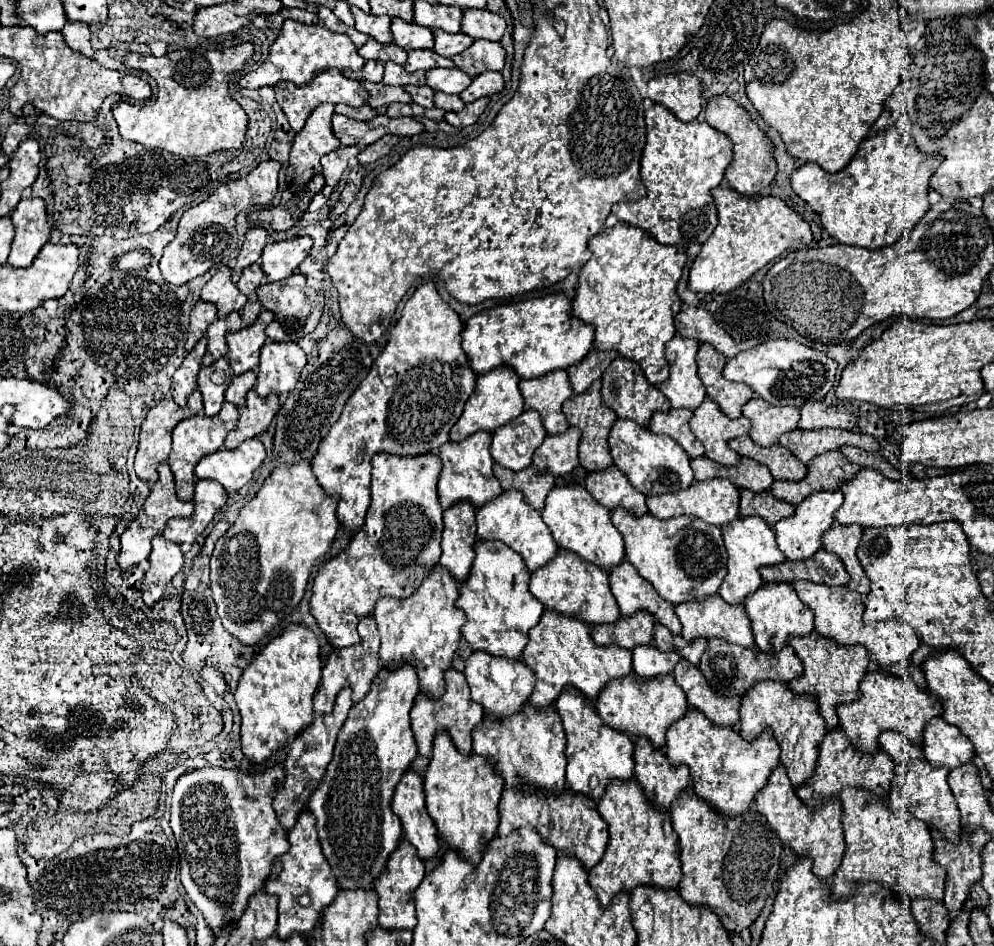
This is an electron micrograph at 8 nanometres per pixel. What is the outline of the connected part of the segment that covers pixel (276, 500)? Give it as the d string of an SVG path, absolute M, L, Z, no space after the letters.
M297 463L297 465L289 465L289 467L277 467L277 469L271 473L271 477L263 483L263 487L259 489L259 493L241 509L241 513L239 513L237 521L233 523L233 527L231 527L225 535L221 535L221 539L217 541L217 545L215 545L215 549L213 549L213 555L211 555L211 591L213 591L213 599L215 599L217 613L219 613L219 617L221 617L223 627L225 627L239 643L243 643L243 645L257 645L263 637L267 637L267 635L283 621L283 617L287 617L287 613L291 613L291 611L299 605L299 601L303 599L303 593L305 593L305 587L307 587L311 569L315 567L317 559L321 559L323 555L329 553L331 543L333 543L333 539L335 539L335 533L337 533L337 527L339 527L335 509L337 509L337 499L329 499L329 497L321 491L321 487L319 487L319 483L317 483L317 479L315 479L315 475L313 475L309 463Z

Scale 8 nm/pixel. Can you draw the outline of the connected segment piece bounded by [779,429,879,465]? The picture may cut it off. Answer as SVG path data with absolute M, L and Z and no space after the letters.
M795 429L781 435L779 445L789 449L801 463L809 463L821 453L837 451L843 445L853 445L865 451L879 451L879 443L871 435L843 429L823 429L823 431L803 431Z

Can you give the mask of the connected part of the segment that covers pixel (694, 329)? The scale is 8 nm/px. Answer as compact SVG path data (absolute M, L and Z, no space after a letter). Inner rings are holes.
M691 307L691 309L679 311L675 317L675 327L677 327L679 337L695 339L699 343L709 343L719 353L723 353L727 359L731 359L739 353L731 335L725 333L705 309Z

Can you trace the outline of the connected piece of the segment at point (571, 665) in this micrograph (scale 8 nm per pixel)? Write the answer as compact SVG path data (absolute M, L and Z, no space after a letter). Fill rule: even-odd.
M545 611L541 623L529 631L523 661L535 675L535 691L529 697L529 703L537 709L555 705L565 687L575 687L585 699L595 701L607 683L625 679L633 671L631 651L621 647L597 647L591 639L591 627L585 627L585 623L577 623L577 619L569 619L565 615L553 615L553 611Z

